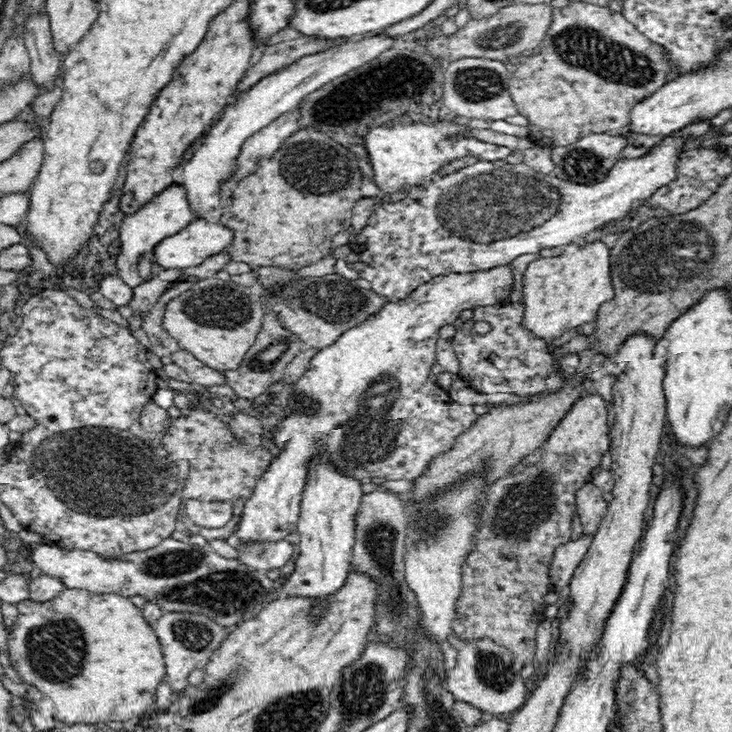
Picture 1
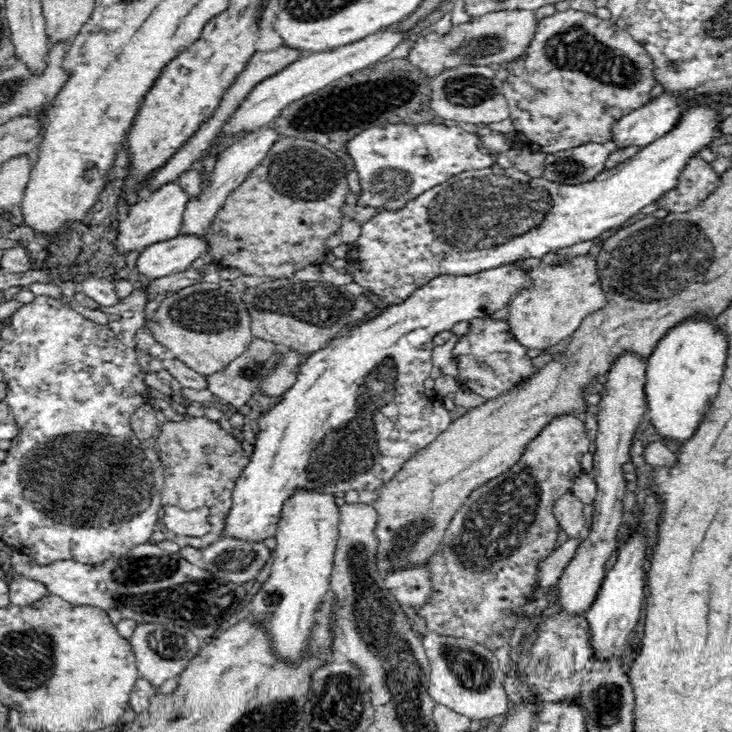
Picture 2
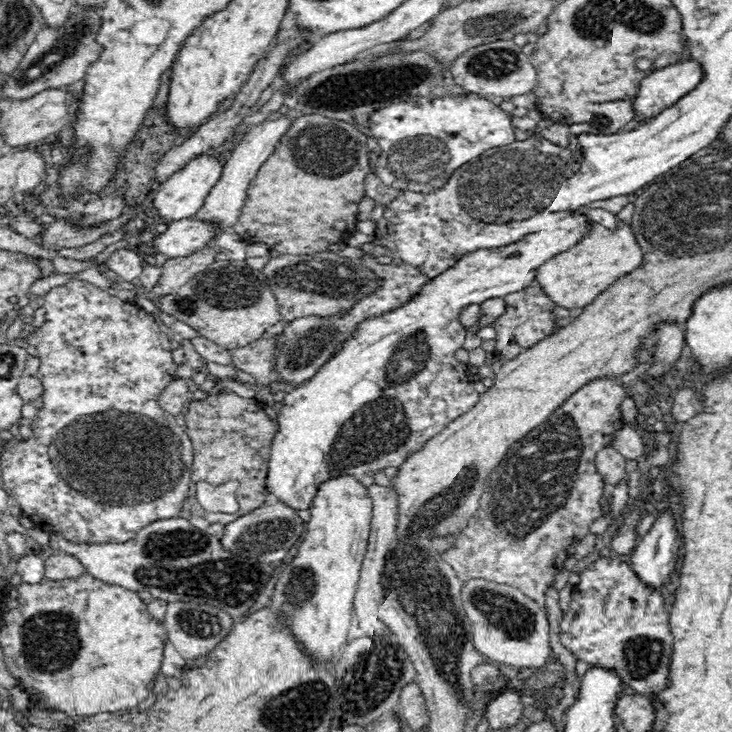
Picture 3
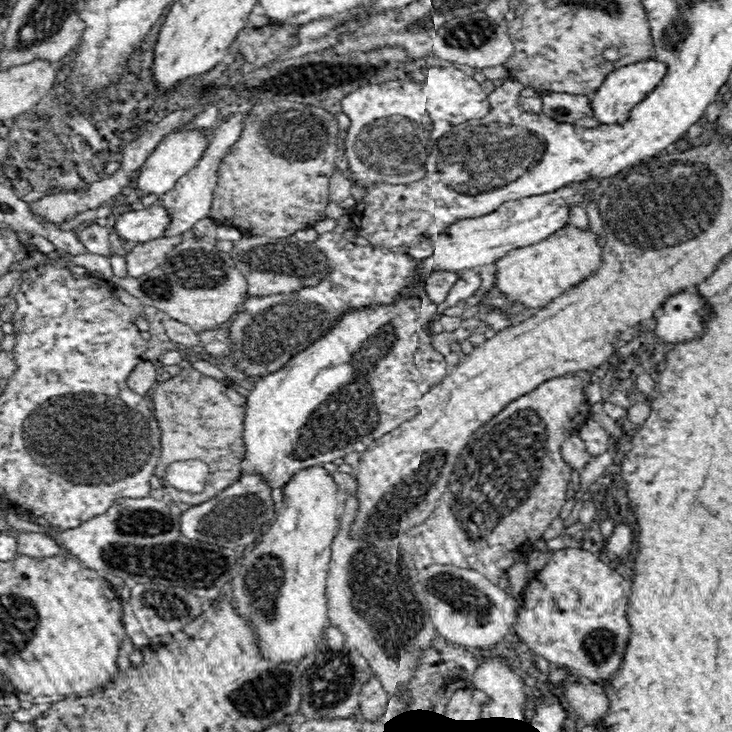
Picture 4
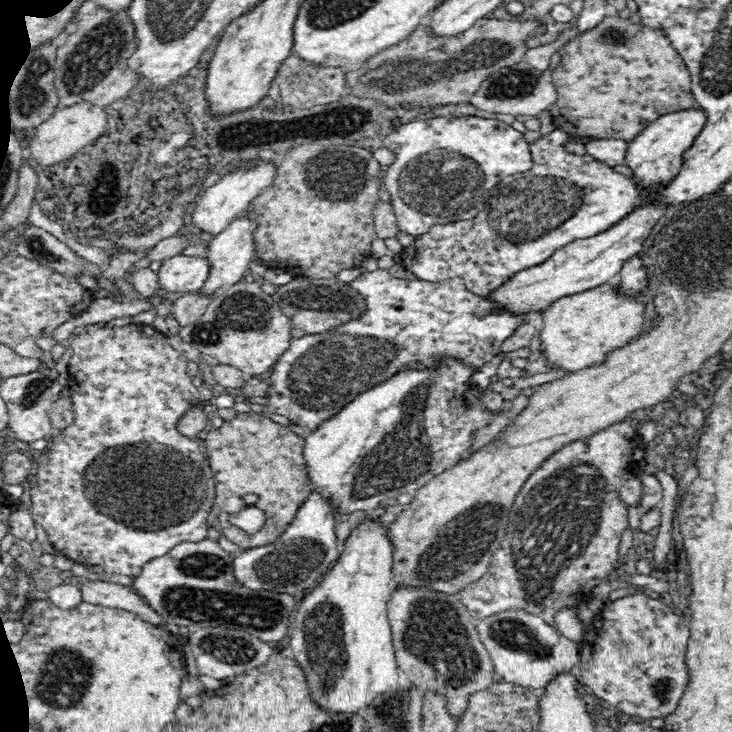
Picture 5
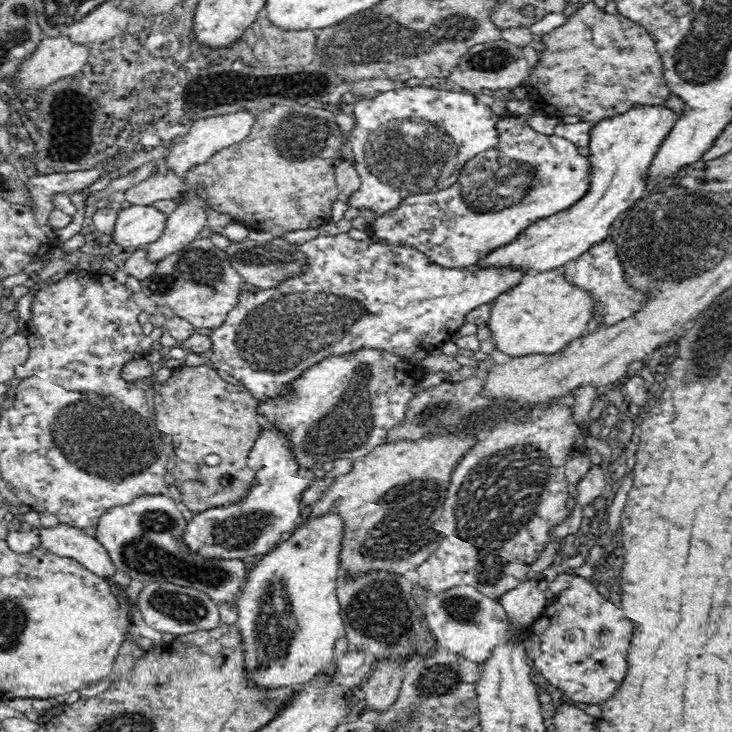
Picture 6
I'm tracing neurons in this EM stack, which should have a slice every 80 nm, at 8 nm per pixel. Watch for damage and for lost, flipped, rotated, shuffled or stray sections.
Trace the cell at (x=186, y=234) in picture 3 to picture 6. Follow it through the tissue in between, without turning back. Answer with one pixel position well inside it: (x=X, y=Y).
(x=138, y=225)

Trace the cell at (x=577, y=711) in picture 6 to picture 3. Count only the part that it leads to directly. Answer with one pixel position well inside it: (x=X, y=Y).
(x=635, y=712)

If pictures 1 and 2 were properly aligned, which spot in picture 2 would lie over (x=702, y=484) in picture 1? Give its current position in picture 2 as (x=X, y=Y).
(x=681, y=492)

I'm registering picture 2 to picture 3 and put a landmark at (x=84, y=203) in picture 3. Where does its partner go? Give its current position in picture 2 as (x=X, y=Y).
(x=55, y=224)

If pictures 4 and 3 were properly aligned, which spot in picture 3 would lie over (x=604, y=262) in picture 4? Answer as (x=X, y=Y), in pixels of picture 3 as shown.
(x=638, y=271)

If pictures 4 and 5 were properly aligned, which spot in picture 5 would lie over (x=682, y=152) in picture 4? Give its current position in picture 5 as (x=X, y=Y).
(x=729, y=195)

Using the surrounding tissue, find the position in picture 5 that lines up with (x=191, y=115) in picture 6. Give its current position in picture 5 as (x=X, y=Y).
(x=220, y=162)

